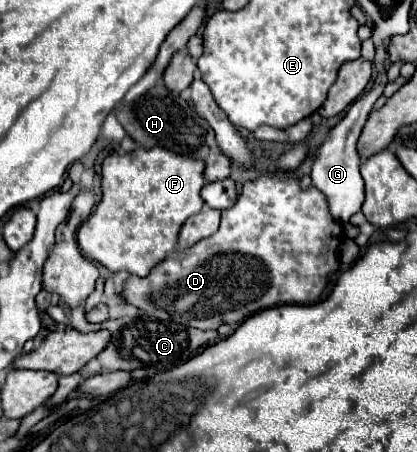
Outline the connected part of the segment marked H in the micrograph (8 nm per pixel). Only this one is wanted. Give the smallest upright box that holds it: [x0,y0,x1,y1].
[119,85,229,183]

